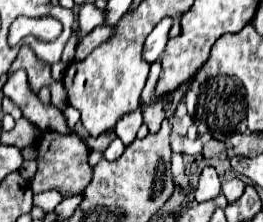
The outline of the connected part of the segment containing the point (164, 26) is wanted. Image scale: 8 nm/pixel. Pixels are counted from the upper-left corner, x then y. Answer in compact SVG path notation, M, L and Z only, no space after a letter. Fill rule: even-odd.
M172 17L162 19L162 21L154 27L154 31L148 35L148 39L146 39L146 43L144 43L144 59L146 59L148 63L154 63L154 61L164 53L164 47L166 47L166 41L168 41L168 31L170 31L170 27L174 25L174 21L176 21L176 19L172 19Z

